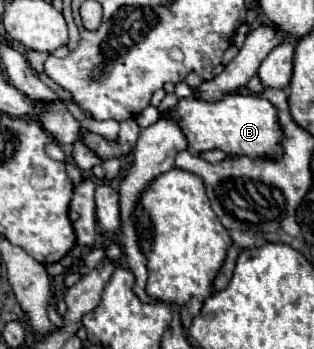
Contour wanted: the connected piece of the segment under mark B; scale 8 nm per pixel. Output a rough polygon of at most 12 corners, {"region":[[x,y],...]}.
{"region":[[179,98],[189,152],[277,154],[265,98]]}

